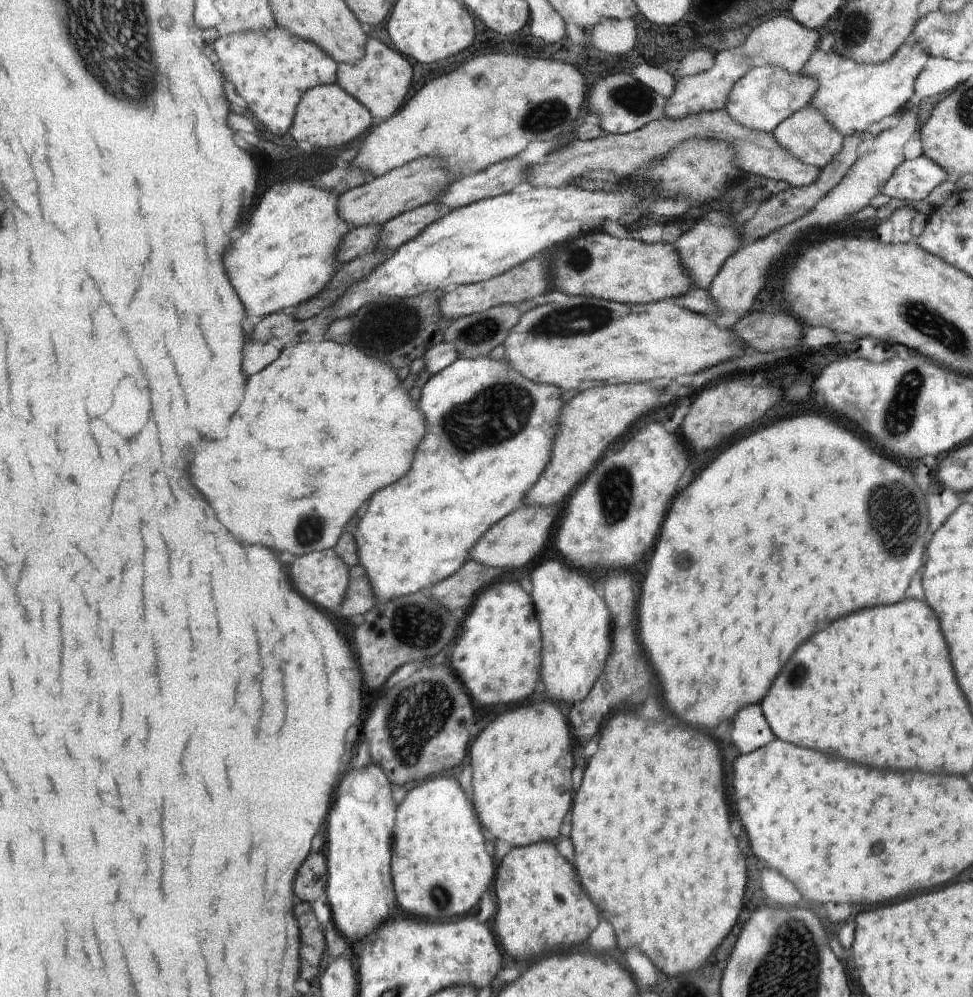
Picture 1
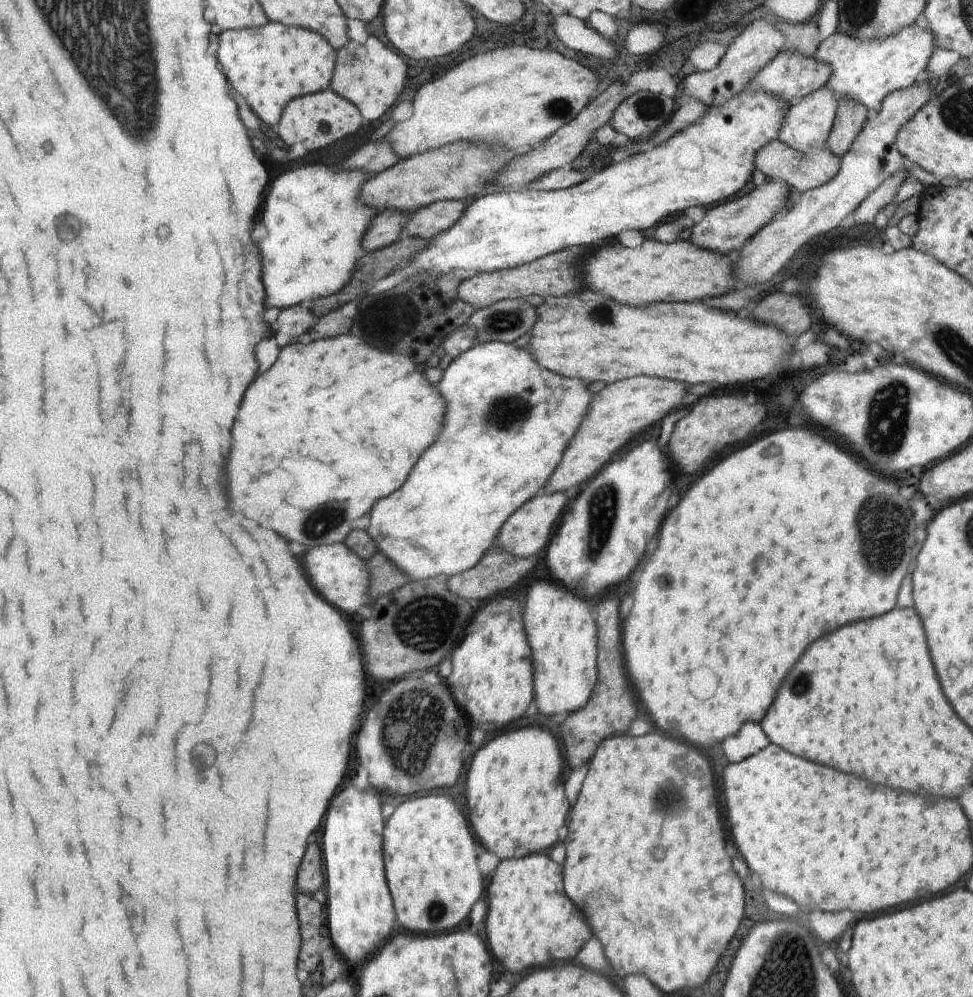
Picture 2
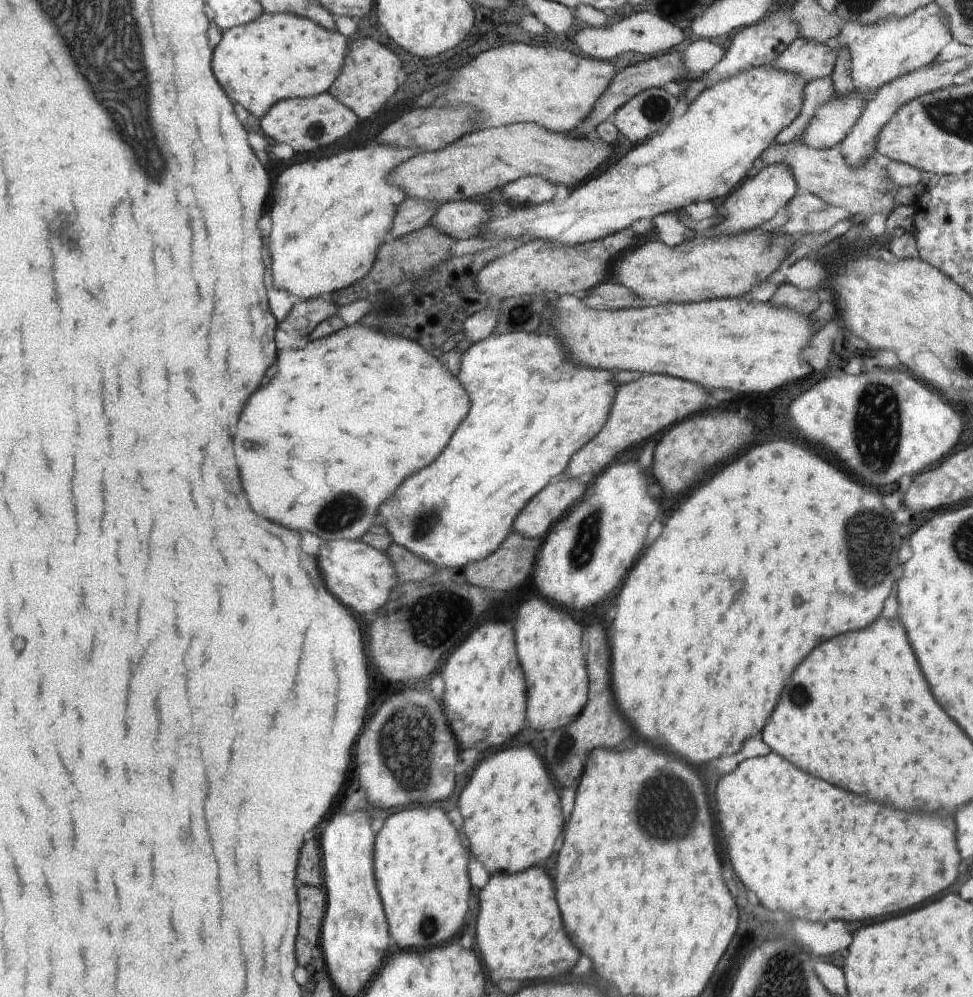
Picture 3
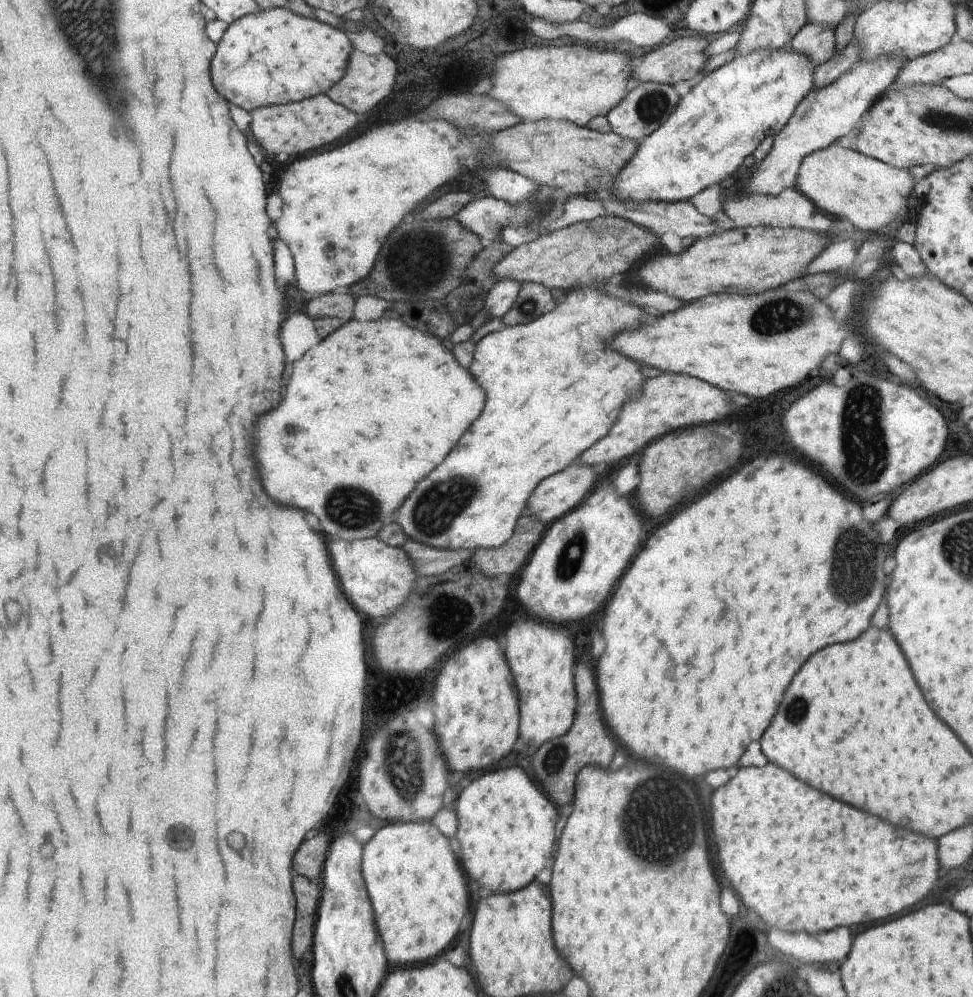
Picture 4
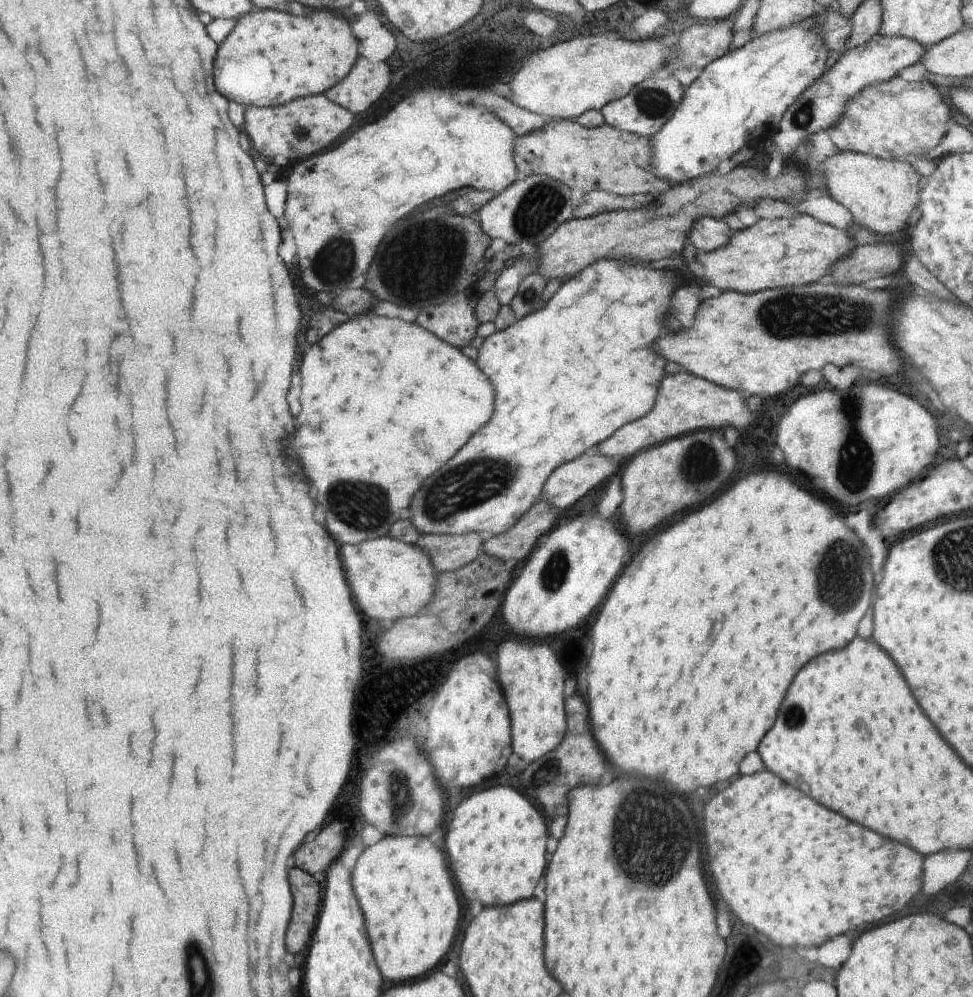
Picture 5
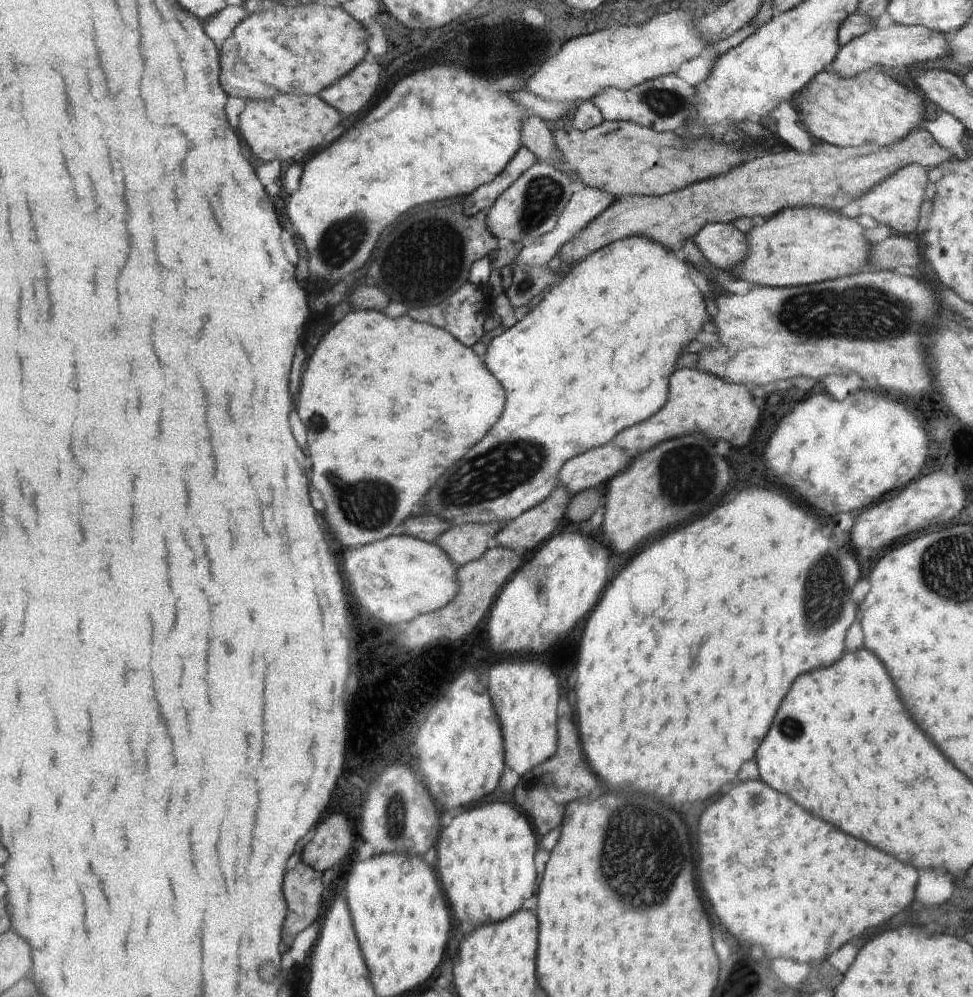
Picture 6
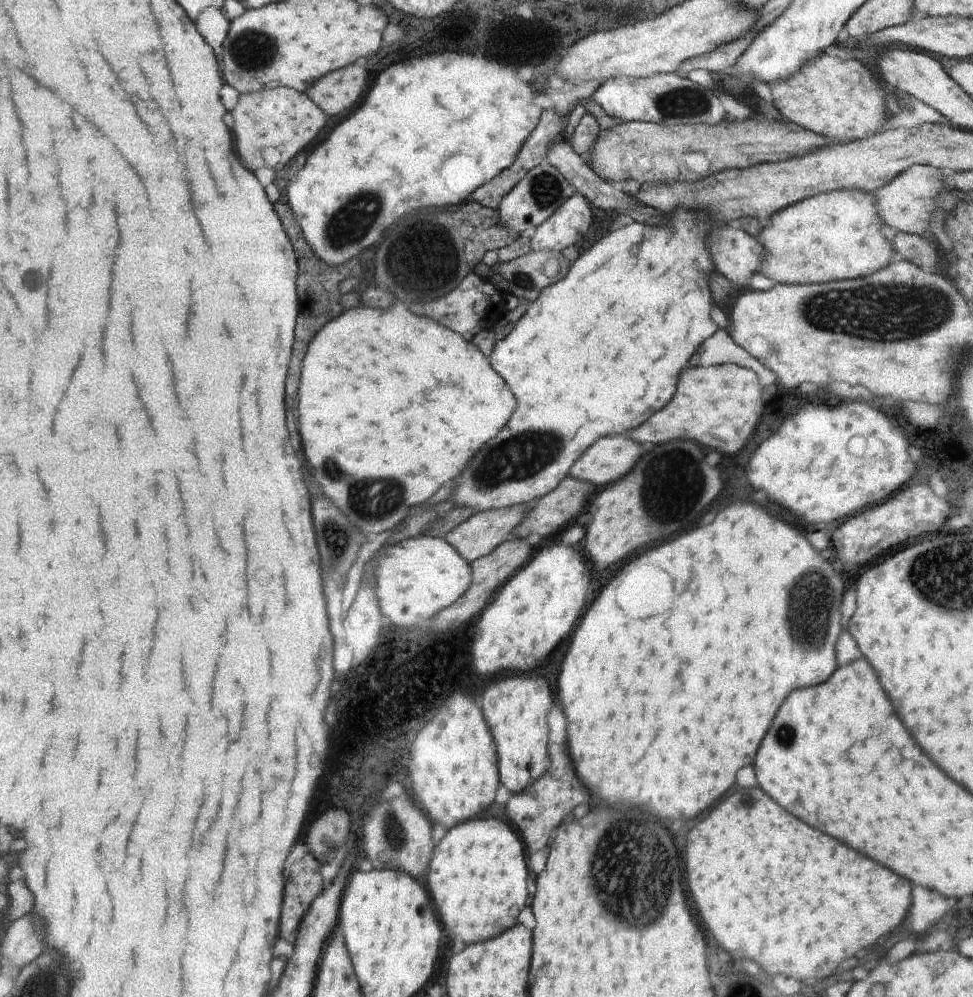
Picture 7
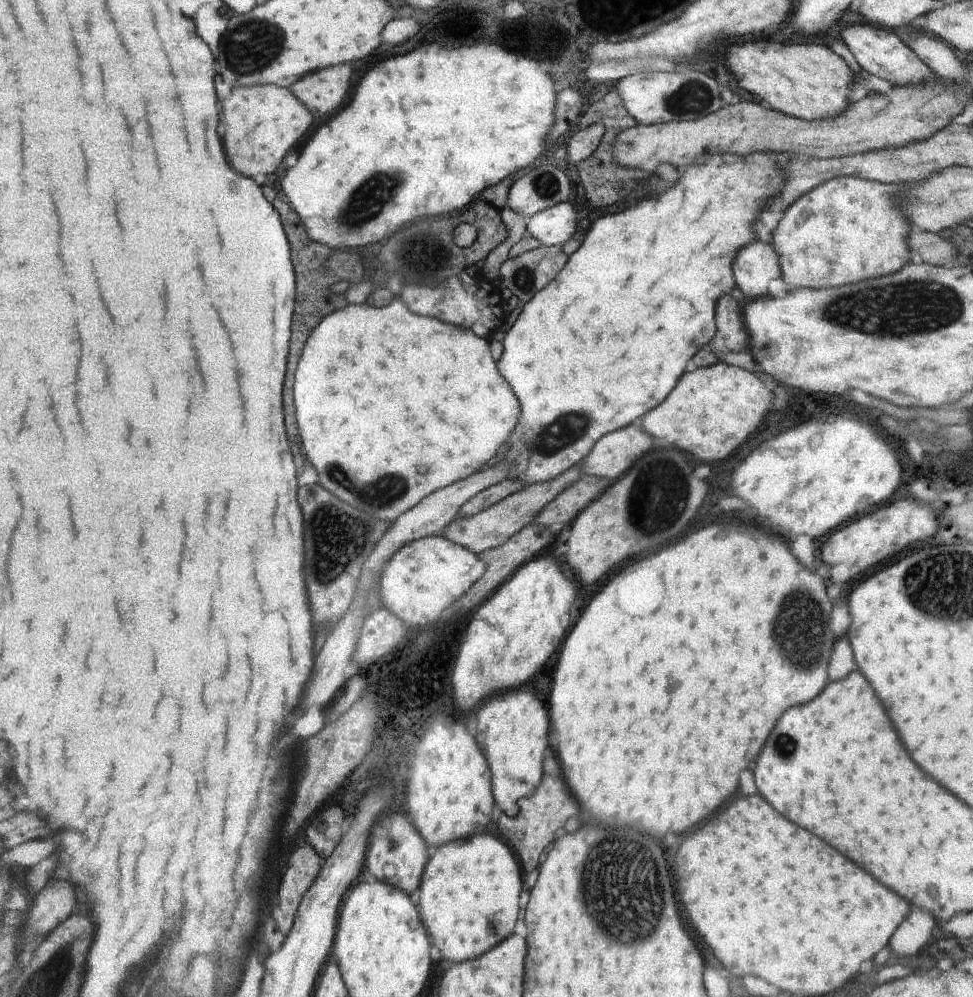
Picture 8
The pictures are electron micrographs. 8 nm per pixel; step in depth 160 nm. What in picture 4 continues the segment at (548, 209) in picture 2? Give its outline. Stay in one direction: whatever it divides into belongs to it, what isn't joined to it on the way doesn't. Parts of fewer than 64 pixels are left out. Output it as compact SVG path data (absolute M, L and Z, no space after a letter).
M786 47L778 50L758 49L747 55L738 55L730 62L725 63L709 73L706 73L706 75L700 79L700 82L698 82L696 86L693 86L692 90L690 90L685 97L679 99L677 107L668 117L668 120L663 122L652 134L649 134L644 140L642 140L642 142L637 143L637 151L635 152L635 155L621 170L617 176L617 181L614 183L613 190L608 195L614 195L622 200L632 199L640 202L688 201L689 198L692 198L696 193L704 190L707 186L720 184L723 180L729 178L734 172L736 172L737 168L742 165L744 158L746 158L749 154L752 154L764 138L768 135L775 137L782 130L782 128L786 126L786 123L790 120L791 114L794 110L796 110L796 105L813 89L815 70L816 66L808 58L808 56L797 53L789 47Z

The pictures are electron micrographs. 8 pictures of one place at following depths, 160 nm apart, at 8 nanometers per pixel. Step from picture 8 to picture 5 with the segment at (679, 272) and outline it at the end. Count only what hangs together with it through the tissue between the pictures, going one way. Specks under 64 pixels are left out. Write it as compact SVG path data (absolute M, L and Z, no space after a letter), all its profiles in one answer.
M602 258L602 260L598 260L592 266L582 270L577 277L563 281L562 286L545 302L541 309L518 319L512 326L486 337L478 349L479 356L475 363L494 385L494 414L477 433L470 437L466 446L462 446L462 450L458 450L458 454L454 454L454 458L450 458L450 462L446 462L446 466L442 466L430 478L426 478L426 482L422 484L418 494L414 494L409 504L409 510L411 512L410 520L416 530L419 530L422 535L459 535L477 532L489 537L505 533L540 500L542 487L554 469L568 461L573 461L577 456L583 455L587 448L592 448L596 444L599 445L603 440L611 437L621 426L646 416L653 409L659 386L666 376L664 366L668 362L654 352L654 342L660 337L660 332L665 330L662 322L670 310L670 298L680 284L680 278L672 271L646 268L640 262L635 263L632 260Z

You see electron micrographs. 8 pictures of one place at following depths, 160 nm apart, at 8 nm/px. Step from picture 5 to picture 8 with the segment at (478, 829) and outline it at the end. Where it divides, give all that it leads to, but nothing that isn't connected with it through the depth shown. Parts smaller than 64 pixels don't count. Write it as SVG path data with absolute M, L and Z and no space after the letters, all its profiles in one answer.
M474 833L472 837L438 847L434 856L428 859L425 873L422 875L418 910L429 938L432 938L432 944L440 950L442 959L456 964L481 957L513 934L521 911L519 898L526 888L524 878L520 875L521 869L510 848L494 836Z

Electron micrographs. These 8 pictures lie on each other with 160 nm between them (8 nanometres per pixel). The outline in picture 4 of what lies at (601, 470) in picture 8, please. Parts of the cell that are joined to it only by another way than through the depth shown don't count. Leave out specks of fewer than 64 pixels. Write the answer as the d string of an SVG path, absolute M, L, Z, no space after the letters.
M576 460L564 470L541 480L530 495L526 513L538 517L538 520L547 526L550 525L572 509L575 509L585 499L584 496L588 496L592 484L600 478L600 470Z

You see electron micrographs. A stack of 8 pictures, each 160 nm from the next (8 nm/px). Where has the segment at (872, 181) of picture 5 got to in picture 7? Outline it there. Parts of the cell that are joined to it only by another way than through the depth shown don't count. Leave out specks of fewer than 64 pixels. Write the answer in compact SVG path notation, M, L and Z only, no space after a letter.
M912 165L892 182L876 189L873 195L883 222L898 232L920 236L926 234L926 231L930 230L932 212L937 207L936 196L946 191L943 185L943 175L945 175L944 171L930 165Z

